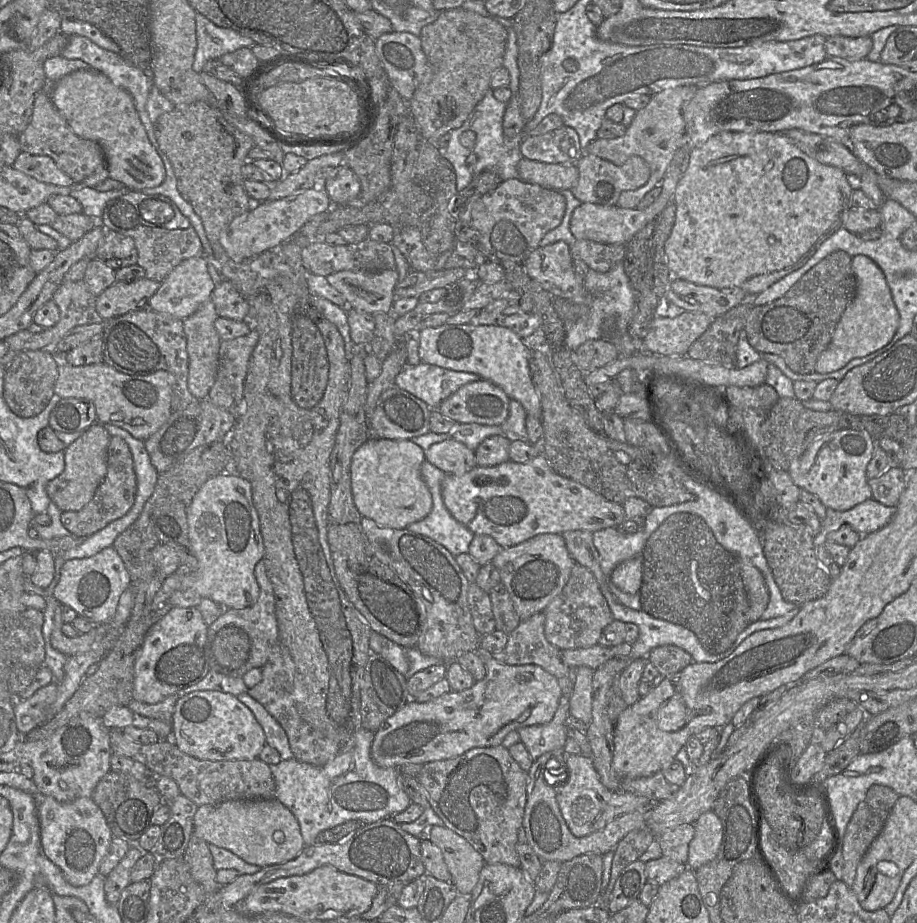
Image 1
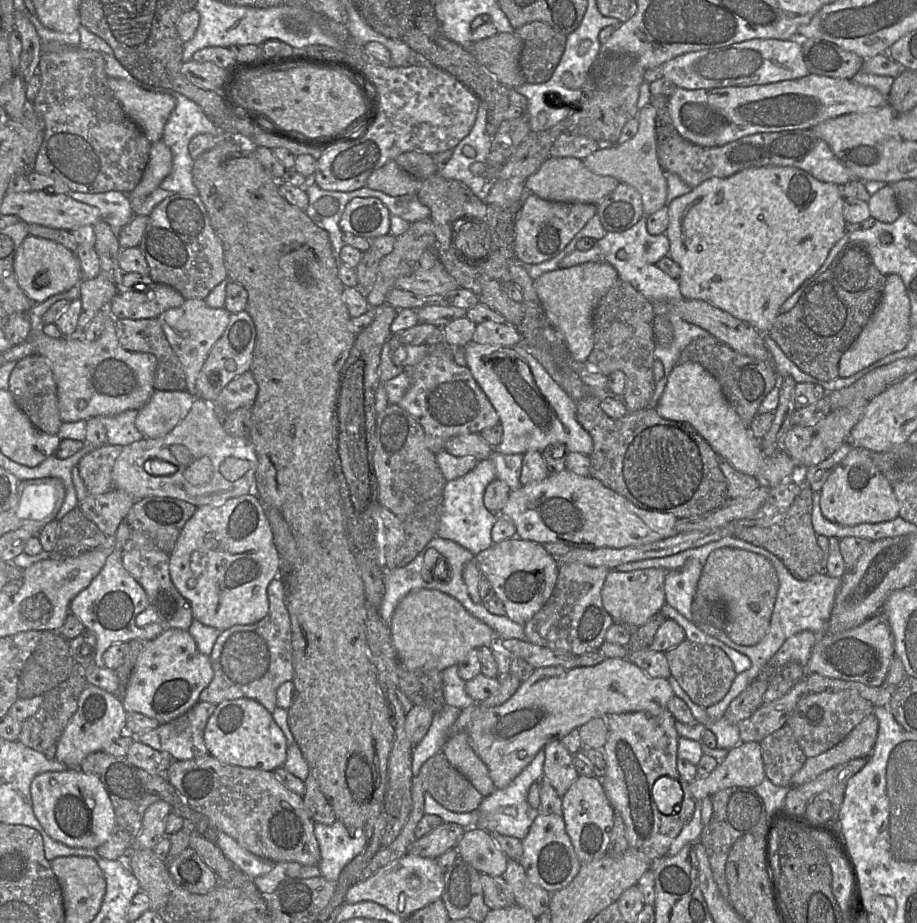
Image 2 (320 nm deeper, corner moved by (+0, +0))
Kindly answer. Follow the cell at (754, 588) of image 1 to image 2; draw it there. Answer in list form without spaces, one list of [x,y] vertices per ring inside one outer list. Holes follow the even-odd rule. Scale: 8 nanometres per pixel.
[[[721,547],[712,551],[701,572],[697,590],[692,602],[692,622],[699,628],[700,624],[723,628],[729,639],[737,645],[753,646],[766,635],[773,612],[779,580],[772,563],[764,556],[743,549]],[[722,604],[726,620],[718,617],[714,608]]]

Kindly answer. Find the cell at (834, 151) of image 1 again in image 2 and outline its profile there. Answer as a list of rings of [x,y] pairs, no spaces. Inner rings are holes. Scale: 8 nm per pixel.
[[[811,128],[761,132],[739,138],[723,146],[703,147],[673,133],[657,143],[659,164],[665,172],[678,175],[694,188],[710,178],[727,178],[742,170],[764,166],[796,167],[821,182],[838,186],[854,180],[852,172],[836,157],[829,145]]]

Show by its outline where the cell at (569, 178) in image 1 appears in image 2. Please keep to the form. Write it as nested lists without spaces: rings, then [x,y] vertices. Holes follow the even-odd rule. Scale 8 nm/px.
[[[572,157],[547,158],[539,170],[530,175],[524,187],[537,197],[561,203],[598,204],[605,196],[612,193],[620,182],[612,176],[601,176],[591,172],[581,159]]]

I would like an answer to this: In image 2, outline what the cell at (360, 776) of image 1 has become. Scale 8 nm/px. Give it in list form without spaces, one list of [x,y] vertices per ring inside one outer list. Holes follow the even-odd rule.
[[[341,821],[331,825],[314,823],[314,834],[320,849],[318,868],[321,875],[337,882],[344,869],[341,862],[351,862],[365,847],[364,831],[350,831]]]

